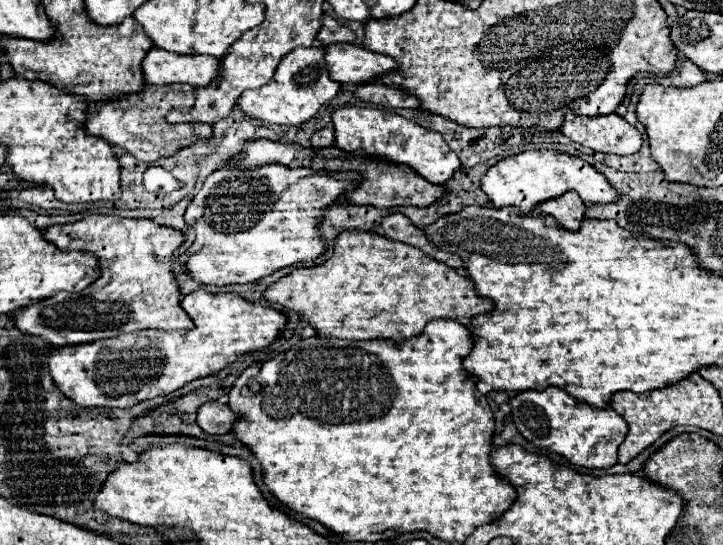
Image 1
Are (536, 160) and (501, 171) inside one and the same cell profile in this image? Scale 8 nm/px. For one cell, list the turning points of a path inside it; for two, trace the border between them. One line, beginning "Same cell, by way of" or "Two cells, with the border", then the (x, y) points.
Same cell, by way of (506, 170)

